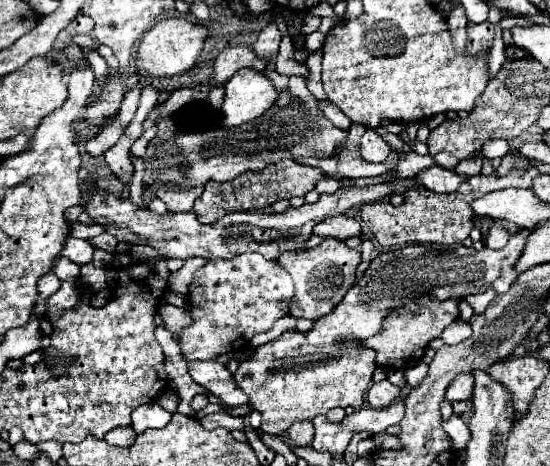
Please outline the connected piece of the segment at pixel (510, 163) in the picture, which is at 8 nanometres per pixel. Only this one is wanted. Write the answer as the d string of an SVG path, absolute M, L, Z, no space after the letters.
M510 151L508 155L502 157L502 165L496 169L496 175L508 175L512 169L530 169L532 161L528 161L524 155L518 151Z

